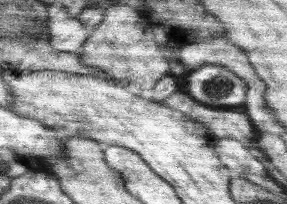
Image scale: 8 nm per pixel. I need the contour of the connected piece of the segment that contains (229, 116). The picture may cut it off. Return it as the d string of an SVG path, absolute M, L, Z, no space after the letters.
M174 93L162 103L172 107L172 109L182 111L186 117L201 123L202 126L207 127L211 131L211 135L216 139L232 138L240 141L246 147L249 145L255 147L258 131L254 131L255 127L252 127L250 119L244 113L210 109L210 107L204 107L204 105L192 101L184 93Z

